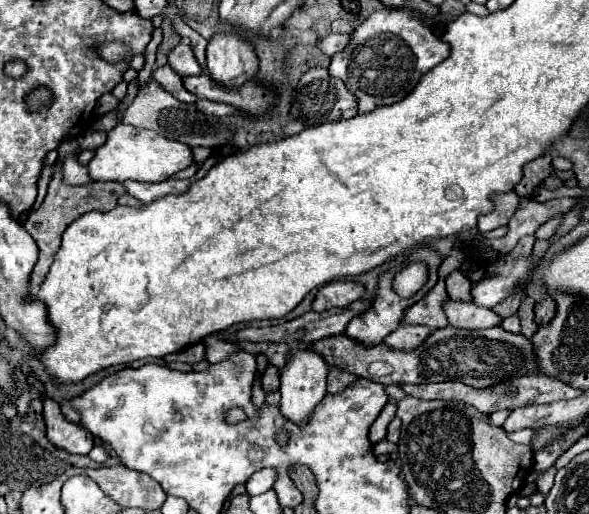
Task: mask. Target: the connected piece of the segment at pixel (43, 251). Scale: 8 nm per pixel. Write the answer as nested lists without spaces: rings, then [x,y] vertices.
[[[58,168],[50,186],[48,186],[44,202],[40,204],[38,210],[30,212],[30,216],[24,222],[24,228],[30,232],[30,236],[34,236],[36,244],[40,248],[38,262],[36,262],[32,276],[30,276],[30,290],[32,292],[36,292],[40,286],[40,280],[46,278],[46,272],[48,272],[54,256],[56,256],[56,250],[60,248],[60,240],[62,240],[62,234],[68,228],[68,224],[72,224],[72,220],[80,218],[84,212],[92,212],[92,210],[110,212],[112,208],[116,208],[116,200],[126,192],[120,182],[98,182],[98,184],[94,182],[94,184],[82,184],[82,186],[68,186],[62,182],[60,174],[62,172]]]

